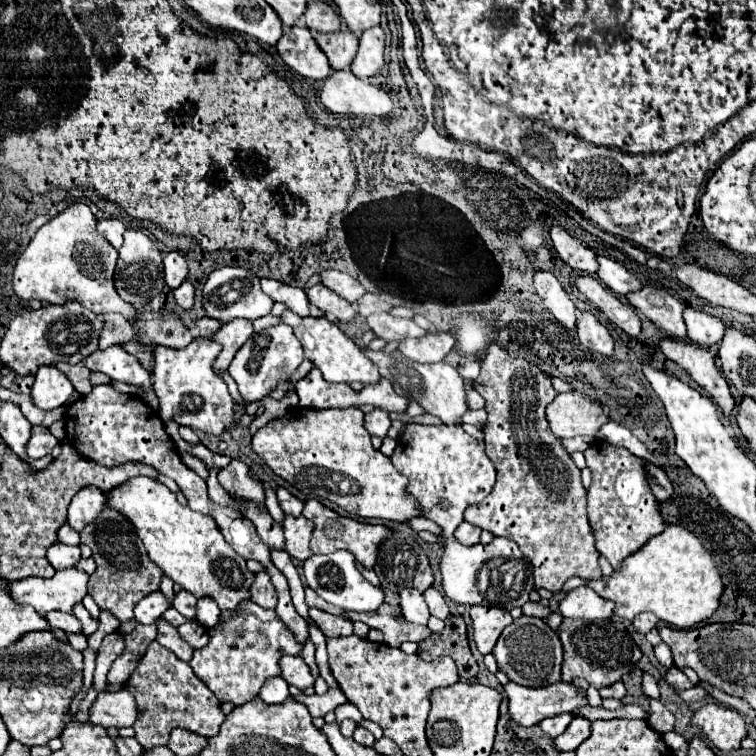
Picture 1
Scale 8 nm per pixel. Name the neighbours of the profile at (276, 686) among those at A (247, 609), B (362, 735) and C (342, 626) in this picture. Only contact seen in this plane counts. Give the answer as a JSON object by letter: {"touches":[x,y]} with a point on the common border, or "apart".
{"A":{"touches":[264,682]},"B":"apart","C":"apart"}

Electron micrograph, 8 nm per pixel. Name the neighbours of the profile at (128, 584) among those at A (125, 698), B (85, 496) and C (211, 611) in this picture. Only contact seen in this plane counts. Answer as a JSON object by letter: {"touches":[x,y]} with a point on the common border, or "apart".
{"A":"apart","B":{"touches":[92,521]},"C":"apart"}

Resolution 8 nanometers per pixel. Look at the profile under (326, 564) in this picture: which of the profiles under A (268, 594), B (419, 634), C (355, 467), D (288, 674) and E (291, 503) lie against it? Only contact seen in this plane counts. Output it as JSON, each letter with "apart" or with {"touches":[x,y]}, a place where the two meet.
{"A":"apart","B":{"touches":[365,611]},"C":"apart","D":"apart","E":"apart"}

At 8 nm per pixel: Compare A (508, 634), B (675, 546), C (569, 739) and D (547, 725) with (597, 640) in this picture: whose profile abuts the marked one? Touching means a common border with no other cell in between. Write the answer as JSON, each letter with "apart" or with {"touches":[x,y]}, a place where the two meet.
{"A":{"touches":[562,653]},"B":{"touches":[618,618]},"C":"apart","D":"apart"}

